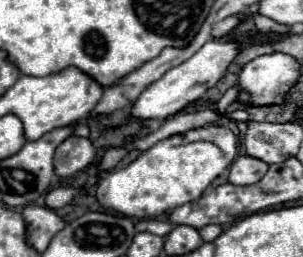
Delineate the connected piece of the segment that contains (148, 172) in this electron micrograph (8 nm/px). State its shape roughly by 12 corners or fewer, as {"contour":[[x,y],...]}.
{"contour":[[202,127],[102,175],[96,199],[134,219],[196,201],[236,137]]}

